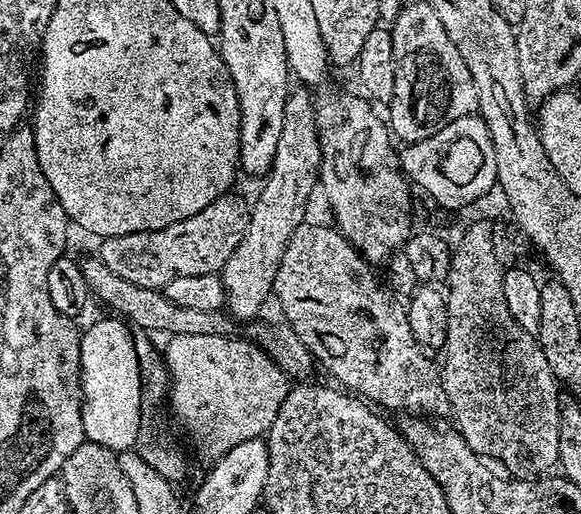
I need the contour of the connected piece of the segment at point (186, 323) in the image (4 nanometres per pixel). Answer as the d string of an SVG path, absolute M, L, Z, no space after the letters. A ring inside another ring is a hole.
M96 255L81 259L80 266L93 300L95 302L103 301L114 312L111 314L125 319L131 326L138 326L153 331L155 334L166 333L165 335L216 336L231 332L229 329L230 325L232 326L232 321L225 312L204 313L202 311L192 311L188 307L174 305L166 297L165 292L157 289L141 289L132 283L128 283L126 279L120 279L120 275L108 271L108 267L104 267L104 263Z

